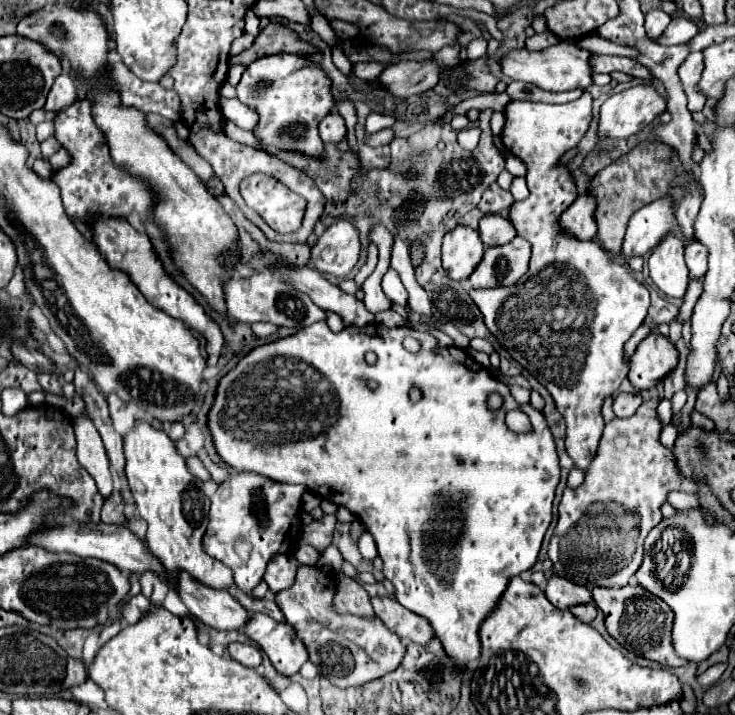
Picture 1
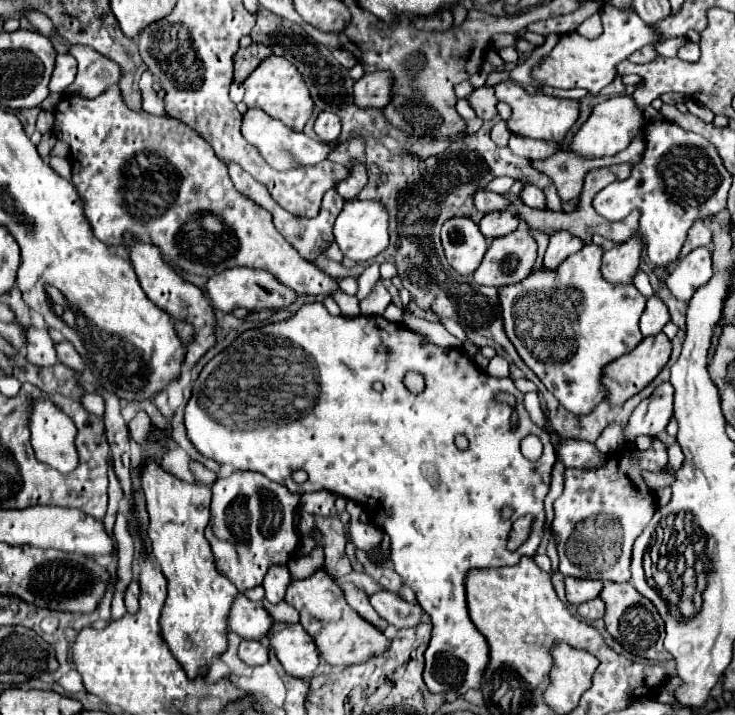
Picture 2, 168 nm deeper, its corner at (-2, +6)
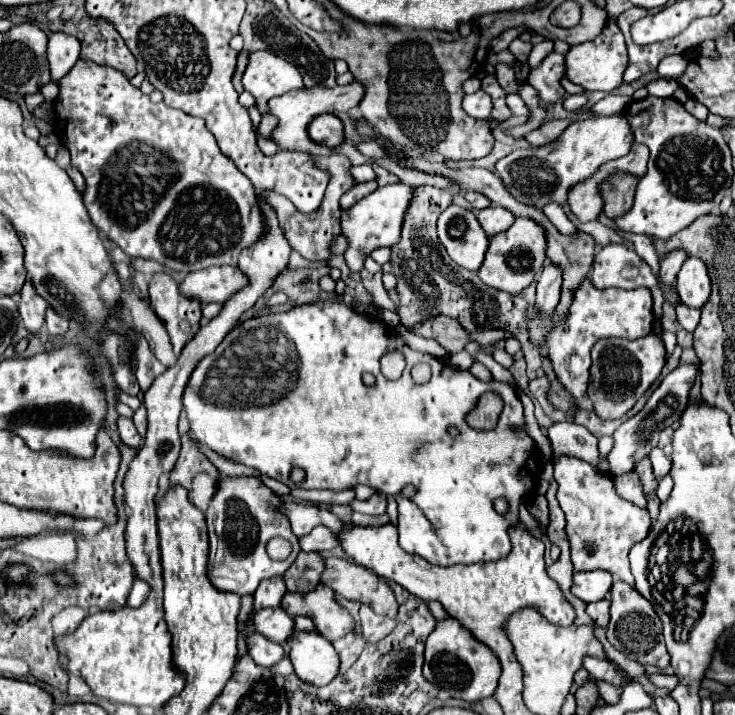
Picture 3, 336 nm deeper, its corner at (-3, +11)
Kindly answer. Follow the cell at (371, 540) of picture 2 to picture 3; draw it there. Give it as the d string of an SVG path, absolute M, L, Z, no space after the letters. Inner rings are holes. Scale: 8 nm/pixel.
M318 526L314 528L308 536L302 536L300 538L300 548L302 552L320 552L320 550L332 550L338 546L338 540L336 536L324 528L324 526Z

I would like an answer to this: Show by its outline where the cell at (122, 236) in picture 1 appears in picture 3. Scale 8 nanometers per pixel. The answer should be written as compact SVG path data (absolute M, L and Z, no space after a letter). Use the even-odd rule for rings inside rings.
M156 274L150 282L150 306L162 320L174 354L180 354L180 348L184 348L196 334L196 328L200 328L200 302L180 296L174 278L168 274Z

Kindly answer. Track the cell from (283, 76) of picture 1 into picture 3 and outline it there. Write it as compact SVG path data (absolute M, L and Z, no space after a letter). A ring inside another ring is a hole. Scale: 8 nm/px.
M260 50L248 56L242 84L256 98L260 112L264 112L264 104L268 104L272 96L280 96L280 92L290 92L292 88L304 86L300 72L292 64Z

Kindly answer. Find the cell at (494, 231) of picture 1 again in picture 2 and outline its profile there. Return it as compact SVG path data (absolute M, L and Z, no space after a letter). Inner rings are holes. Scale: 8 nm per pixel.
M491 211L479 223L479 229L487 241L509 235L517 227L519 227L519 219L511 211Z

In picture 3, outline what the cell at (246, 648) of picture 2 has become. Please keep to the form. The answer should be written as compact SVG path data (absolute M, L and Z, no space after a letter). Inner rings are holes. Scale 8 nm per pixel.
M252 634L248 638L248 652L252 656L252 660L260 666L272 668L276 662L280 662L286 656L286 648L282 644L276 644L268 638L264 638L262 634Z

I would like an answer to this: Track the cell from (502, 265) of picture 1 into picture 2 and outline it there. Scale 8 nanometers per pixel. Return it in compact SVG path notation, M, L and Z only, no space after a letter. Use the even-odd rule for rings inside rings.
M519 227L507 237L491 241L483 263L473 273L481 285L503 287L527 277L535 265L537 245L527 227Z

